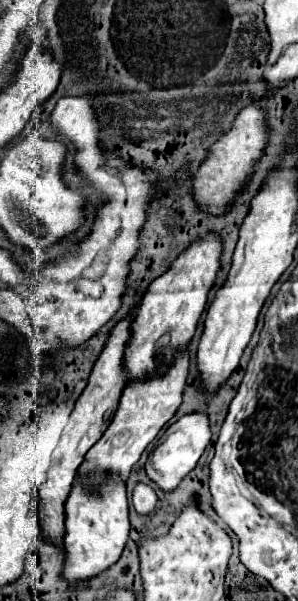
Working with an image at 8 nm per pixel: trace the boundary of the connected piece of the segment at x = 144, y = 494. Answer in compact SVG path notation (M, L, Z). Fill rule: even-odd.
M138 483L134 489L134 509L140 515L148 515L155 511L155 502L157 502L157 495L153 488L144 483Z

